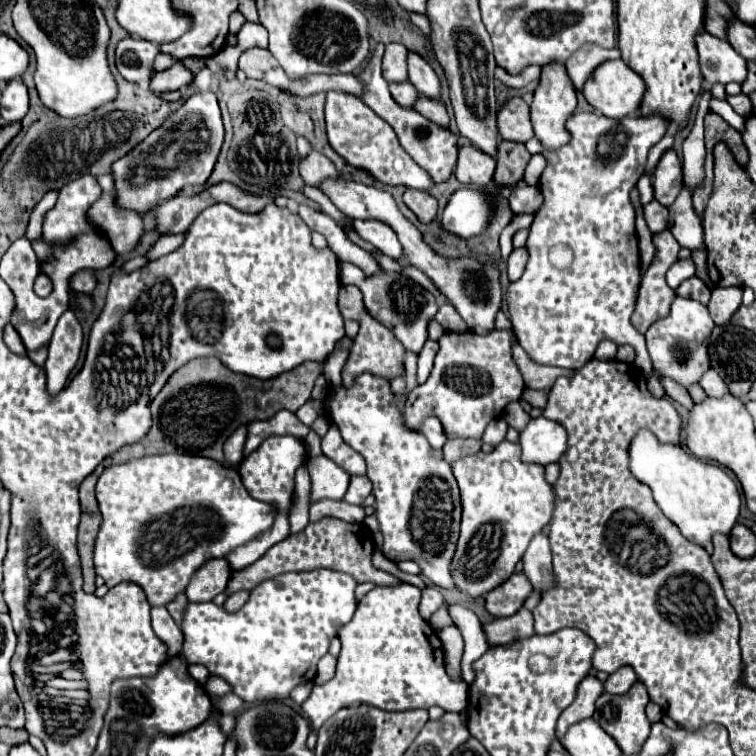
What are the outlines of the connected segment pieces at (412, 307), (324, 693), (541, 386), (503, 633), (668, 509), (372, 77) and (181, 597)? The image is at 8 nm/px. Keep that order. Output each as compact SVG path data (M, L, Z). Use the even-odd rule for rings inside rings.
M349 262L339 264L339 274L341 274L343 284L353 284L363 292L365 310L369 314L373 314L373 318L377 322L381 322L383 326L389 326L393 330L395 338L405 346L405 350L409 350L413 354L421 352L423 344L427 342L427 326L437 312L437 302L429 292L425 292L411 278L407 278L403 274L395 274L395 272L383 272L383 274L365 278L361 269Z
M397 584L387 588L377 586L361 598L353 618L339 628L341 654L339 654L335 676L325 684L315 684L311 696L303 702L303 714L309 718L315 730L319 730L321 724L337 710L347 706L359 706L359 704L369 704L389 712L429 708L429 706L441 706L443 710L451 710L451 712L465 710L469 686L465 686L465 682L457 682L447 676L443 664L441 640L437 632L431 628L431 624L419 616L417 610L419 600L421 600L421 590L411 584Z
M517 342L513 344L512 356L517 362L521 374L523 374L525 386L533 388L533 390L549 390L557 376L573 374L571 370L561 370L561 368L553 368L553 366L541 366L537 362L533 362Z
M521 608L517 614L509 618L495 618L493 622L483 626L489 646L509 644L521 638L531 638L533 630L533 614L527 608Z
M639 430L629 444L629 470L645 486L651 488L653 498L661 512L679 528L679 532L713 552L713 534L729 534L739 516L741 496L735 482L717 464L703 462L689 456L683 448L657 442L649 430Z
M377 44L369 64L365 66L365 70L359 74L359 78L365 82L365 94L361 94L359 98L371 106L385 122L389 122L389 126L395 130L401 146L405 148L405 152L431 176L431 180L435 184L449 180L449 176L453 174L455 162L457 162L457 136L443 126L437 126L435 122L429 122L425 116L421 116L419 112L415 112L413 108L403 108L399 106L391 94L389 94L389 84L385 82L385 78L381 76L381 56L383 56L383 44Z
M179 592L169 604L167 604L167 610L169 610L169 614L173 616L173 620L179 624L181 622L181 616L183 616L183 606L187 604L187 596L185 596L185 592Z

